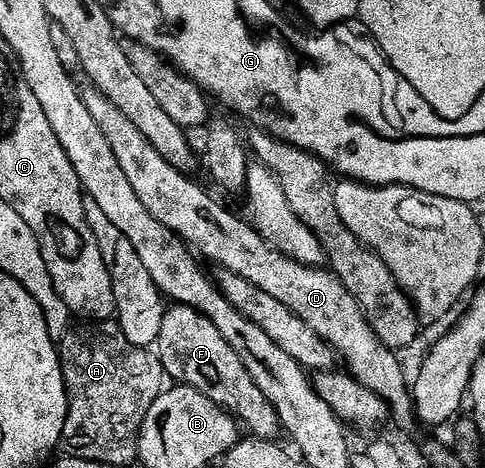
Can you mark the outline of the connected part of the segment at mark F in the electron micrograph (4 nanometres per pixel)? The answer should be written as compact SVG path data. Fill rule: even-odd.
M171 305L164 310L157 354L166 378L176 384L197 389L222 411L227 412L248 436L278 440L281 435L279 418L273 405L261 393L257 381L249 377L249 369L241 365L241 357L233 353L229 341L207 317L191 307Z

